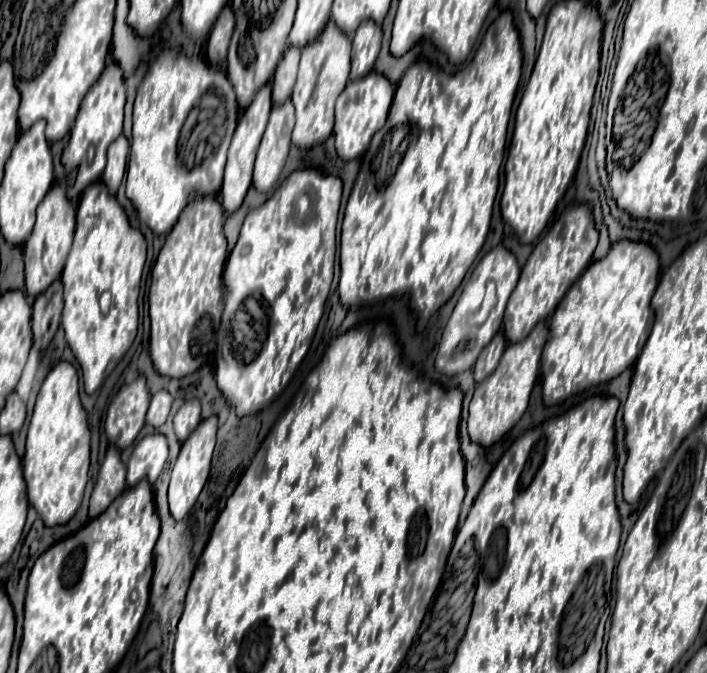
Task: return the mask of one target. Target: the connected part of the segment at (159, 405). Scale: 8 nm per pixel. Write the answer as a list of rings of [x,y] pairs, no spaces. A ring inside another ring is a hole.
[[[158,391],[158,393],[154,393],[152,399],[150,399],[146,423],[152,425],[154,429],[158,429],[158,427],[166,421],[166,417],[168,417],[168,413],[170,413],[170,405],[172,405],[172,397],[170,397],[168,391]]]

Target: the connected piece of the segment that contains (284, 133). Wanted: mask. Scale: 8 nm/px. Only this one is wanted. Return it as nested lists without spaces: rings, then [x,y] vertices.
[[[284,101],[282,105],[272,105],[268,127],[258,147],[252,175],[252,183],[258,191],[270,191],[278,183],[280,171],[288,157],[292,127],[294,105],[290,101]]]

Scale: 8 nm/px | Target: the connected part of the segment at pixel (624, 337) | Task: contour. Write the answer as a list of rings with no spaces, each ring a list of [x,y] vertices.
[[[622,239],[612,245],[606,257],[592,261],[586,271],[574,281],[548,321],[550,341],[546,343],[542,353],[542,395],[546,405],[564,401],[568,395],[580,393],[592,385],[606,383],[636,363],[648,333],[648,323],[652,319],[650,299],[658,285],[658,273],[660,261],[656,251],[648,243]]]

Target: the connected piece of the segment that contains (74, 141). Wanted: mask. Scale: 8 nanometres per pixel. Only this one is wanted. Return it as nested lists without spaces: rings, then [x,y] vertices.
[[[108,63],[98,77],[98,81],[88,89],[88,93],[82,99],[76,123],[72,127],[72,135],[68,141],[68,147],[64,149],[62,161],[68,171],[76,167],[74,185],[68,191],[70,199],[78,199],[80,193],[86,189],[86,185],[100,181],[100,175],[106,165],[106,149],[108,145],[122,133],[122,119],[124,119],[124,103],[126,103],[126,85],[122,77],[122,69],[116,63]]]

